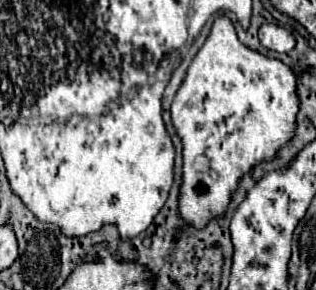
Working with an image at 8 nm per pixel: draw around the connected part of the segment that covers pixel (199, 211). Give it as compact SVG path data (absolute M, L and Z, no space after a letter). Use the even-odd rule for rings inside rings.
M217 17L215 23L213 23L213 29L211 29L211 33L209 33L209 37L207 37L207 41L205 41L205 45L203 45L203 47L199 49L199 53L195 55L195 59L193 59L189 71L187 71L187 77L185 77L183 85L179 87L179 91L177 91L175 99L173 99L173 105L171 105L173 125L175 125L175 129L177 129L177 135L179 135L181 141L183 141L183 187L181 187L181 197L179 197L179 213L181 213L181 217L183 217L187 223L193 223L193 225L199 229L199 227L207 225L213 217L223 215L223 211L225 211L227 205L229 205L231 193L233 193L233 191L237 189L237 185L239 185L239 179L241 179L253 165L257 165L257 163L261 163L261 161L267 161L267 159L273 159L275 153L293 137L297 111L299 111L299 99L297 99L297 93L295 93L295 73L293 73L287 65L283 65L281 61L269 59L269 57L265 57L265 55L261 55L261 53L251 51L249 47L245 47L245 45L237 39L237 33L235 33L231 21L229 21L227 17ZM199 155L205 155L205 157L207 157L207 165L209 165L209 167L207 167L205 171L199 171L199 169L195 167L195 159L197 159Z

